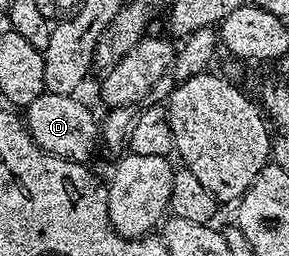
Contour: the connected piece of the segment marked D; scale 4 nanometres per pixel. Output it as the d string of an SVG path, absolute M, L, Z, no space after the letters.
M42 92L35 102L24 109L23 123L28 131L29 139L33 141L41 151L58 156L64 160L73 160L76 164L88 165L93 151L99 146L99 120L93 117L93 112L85 104L77 101L76 95L51 94Z

